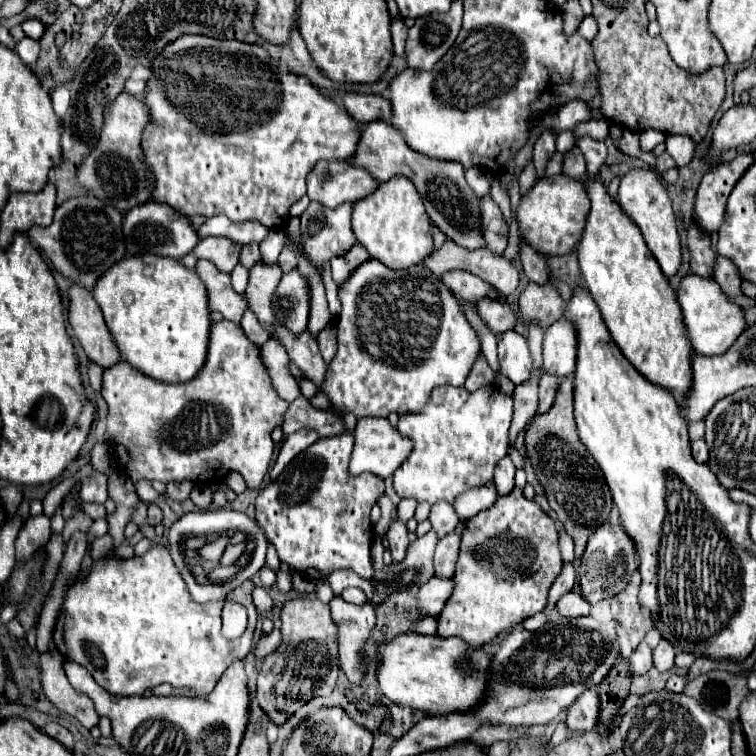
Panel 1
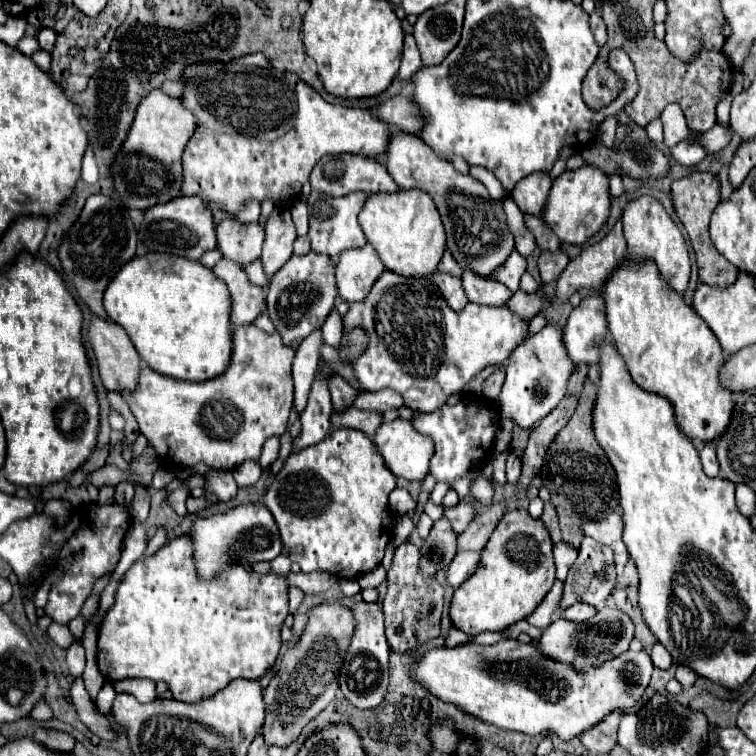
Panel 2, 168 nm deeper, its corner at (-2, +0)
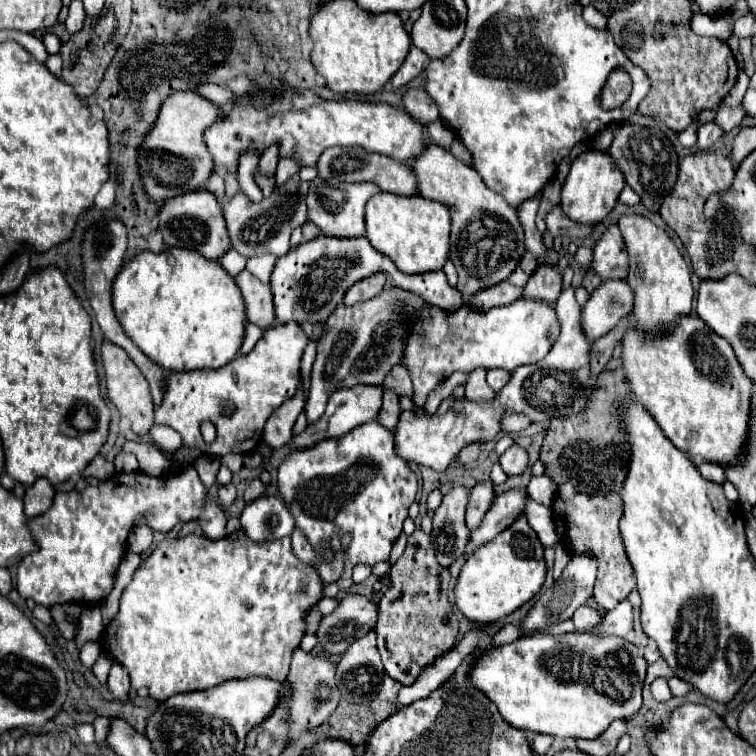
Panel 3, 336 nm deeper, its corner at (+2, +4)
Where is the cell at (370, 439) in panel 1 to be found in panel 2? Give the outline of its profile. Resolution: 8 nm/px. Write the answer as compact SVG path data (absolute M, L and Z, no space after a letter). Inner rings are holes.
M394 420L394 422L388 422L388 424L380 424L372 442L374 442L376 450L380 452L380 456L384 458L388 470L396 478L406 478L406 480L416 480L416 482L422 482L426 478L428 458L432 456L432 438L414 430L410 422Z

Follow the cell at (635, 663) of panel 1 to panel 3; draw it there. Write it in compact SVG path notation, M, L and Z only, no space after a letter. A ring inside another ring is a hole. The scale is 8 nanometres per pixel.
M530 634L516 642L498 646L480 656L472 668L470 680L500 710L502 718L520 730L540 732L560 738L596 738L614 720L630 718L642 706L642 682L646 676L646 660L638 648L624 638L608 634Z

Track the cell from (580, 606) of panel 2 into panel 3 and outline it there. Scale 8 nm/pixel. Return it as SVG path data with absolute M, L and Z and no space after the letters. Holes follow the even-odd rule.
M580 606L580 608L574 612L572 620L574 620L574 624L576 624L576 630L578 630L578 632L590 632L592 628L596 628L596 626L600 626L600 624L602 624L604 616L606 616L606 612L604 612L604 610L600 610L600 608Z

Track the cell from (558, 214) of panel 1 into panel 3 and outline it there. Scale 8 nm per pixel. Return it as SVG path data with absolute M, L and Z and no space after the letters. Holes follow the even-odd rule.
M588 150L582 152L570 168L570 174L562 186L562 210L566 216L578 224L598 224L602 222L618 202L622 188L626 186L624 174L608 152Z

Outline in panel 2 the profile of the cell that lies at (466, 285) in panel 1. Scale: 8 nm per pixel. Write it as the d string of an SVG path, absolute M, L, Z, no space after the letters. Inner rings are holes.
M464 270L462 274L462 286L468 294L470 302L476 304L488 304L488 306L504 306L512 292L494 278L482 278L478 274L472 274L472 270Z

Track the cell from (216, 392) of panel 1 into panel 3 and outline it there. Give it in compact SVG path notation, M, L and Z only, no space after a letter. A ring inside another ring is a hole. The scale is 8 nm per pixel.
M288 322L268 328L258 340L254 350L246 356L238 356L218 370L194 370L194 372L170 372L164 386L164 402L156 408L156 424L166 424L180 432L182 442L188 446L200 446L202 452L212 456L246 454L256 446L256 428L260 422L260 436L268 416L290 400L300 386L300 360L308 338L300 324ZM204 420L214 422L216 440L214 446L206 446L200 434Z

